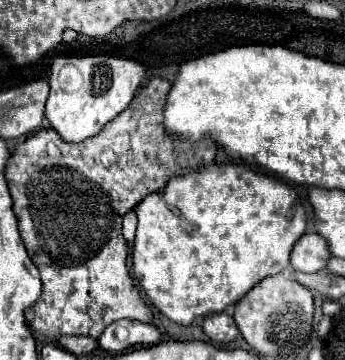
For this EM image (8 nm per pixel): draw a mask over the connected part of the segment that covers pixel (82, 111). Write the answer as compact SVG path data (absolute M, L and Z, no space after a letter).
M99 53L99 55L57 55L51 63L51 71L49 71L49 97L47 97L47 105L45 105L45 115L51 123L51 127L67 141L67 143L79 143L85 141L93 135L97 135L101 131L101 127L105 123L109 123L113 117L117 117L133 99L137 87L141 85L141 81L147 75L147 67L143 63L135 63L135 59L125 59L125 57L117 57L117 55L107 55L107 53Z

